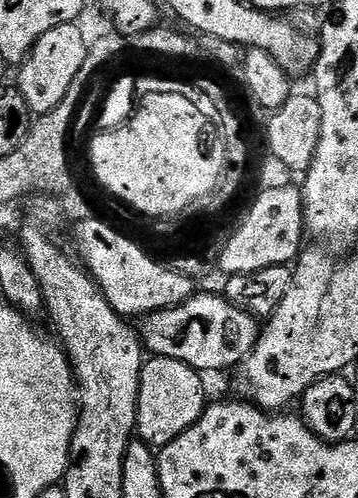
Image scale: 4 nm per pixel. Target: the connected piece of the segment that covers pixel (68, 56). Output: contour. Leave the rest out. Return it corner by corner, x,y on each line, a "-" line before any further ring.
70,22
61,24
61,28
49,28
41,40
32,48
30,54
23,59
18,67
19,79
17,85
21,96
25,96
25,104
29,104
32,115
47,114
61,99
69,87
73,85
73,79
77,72
81,72
81,64
85,64
85,56
89,45
89,38
83,35
82,25

